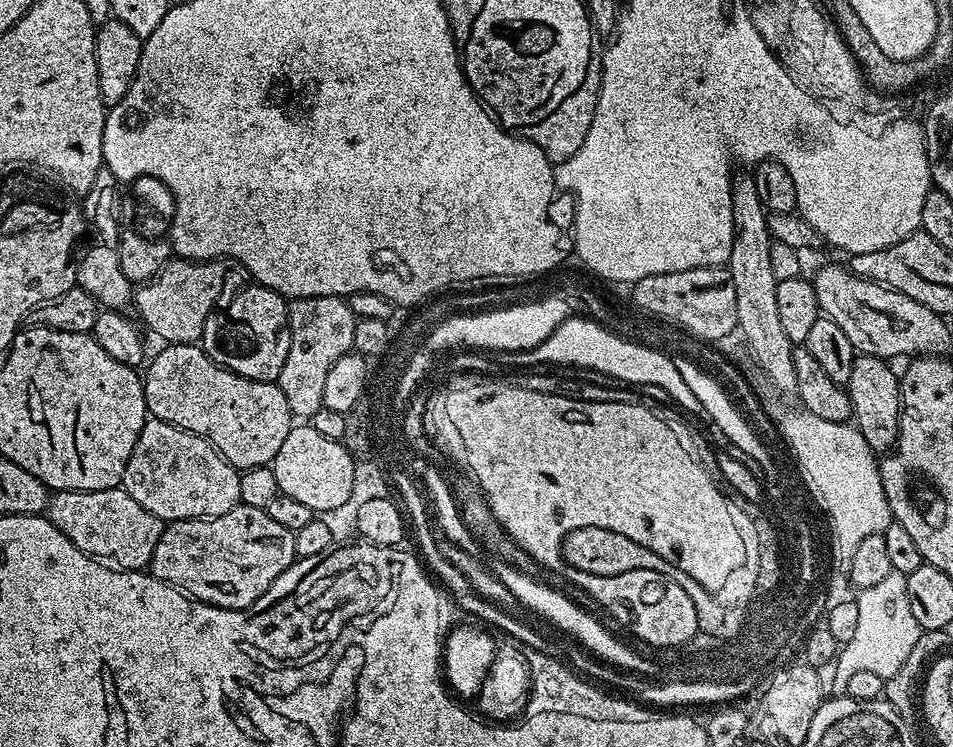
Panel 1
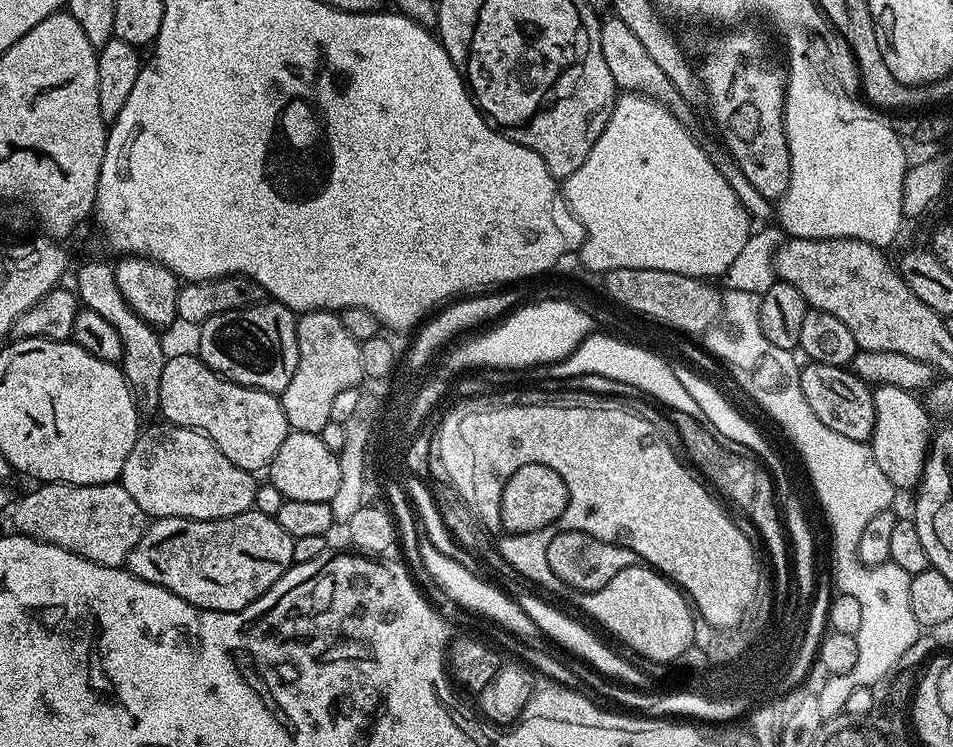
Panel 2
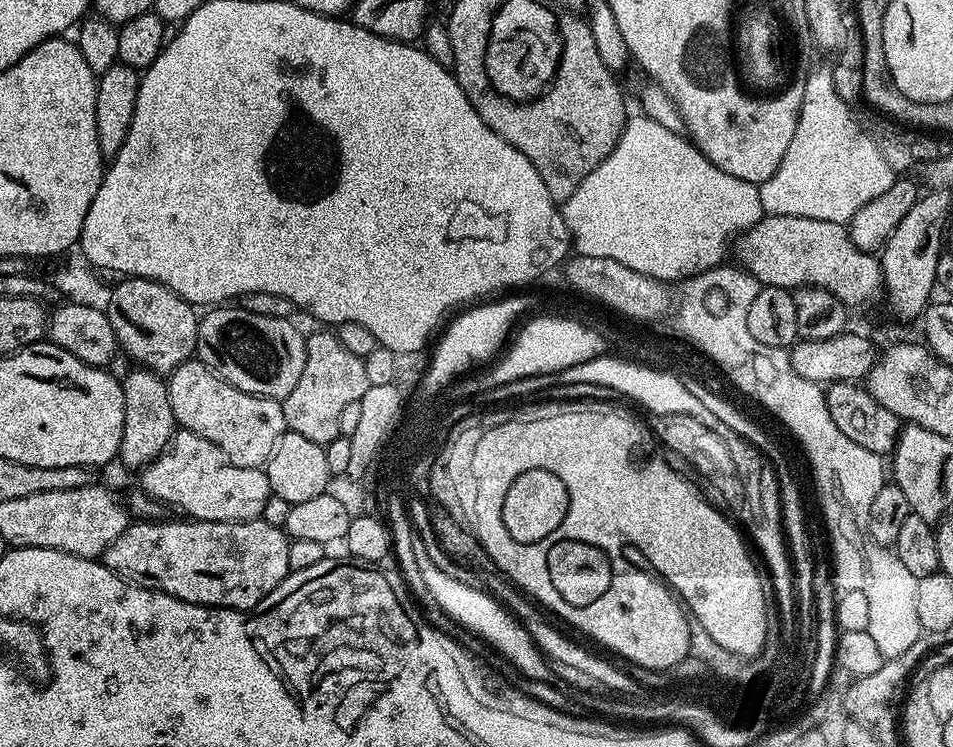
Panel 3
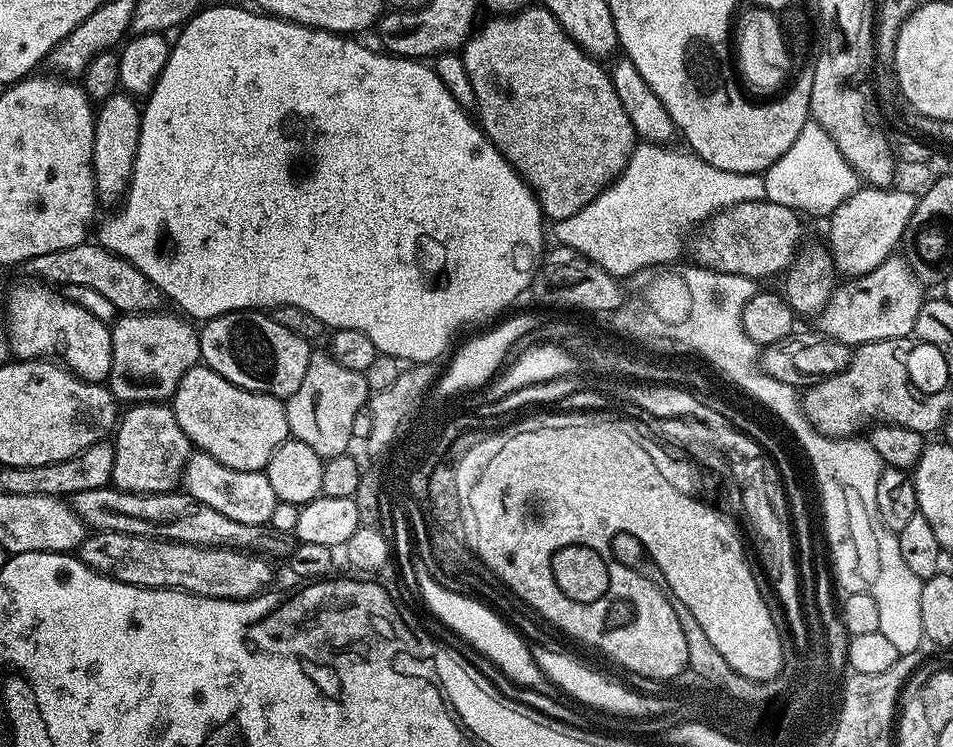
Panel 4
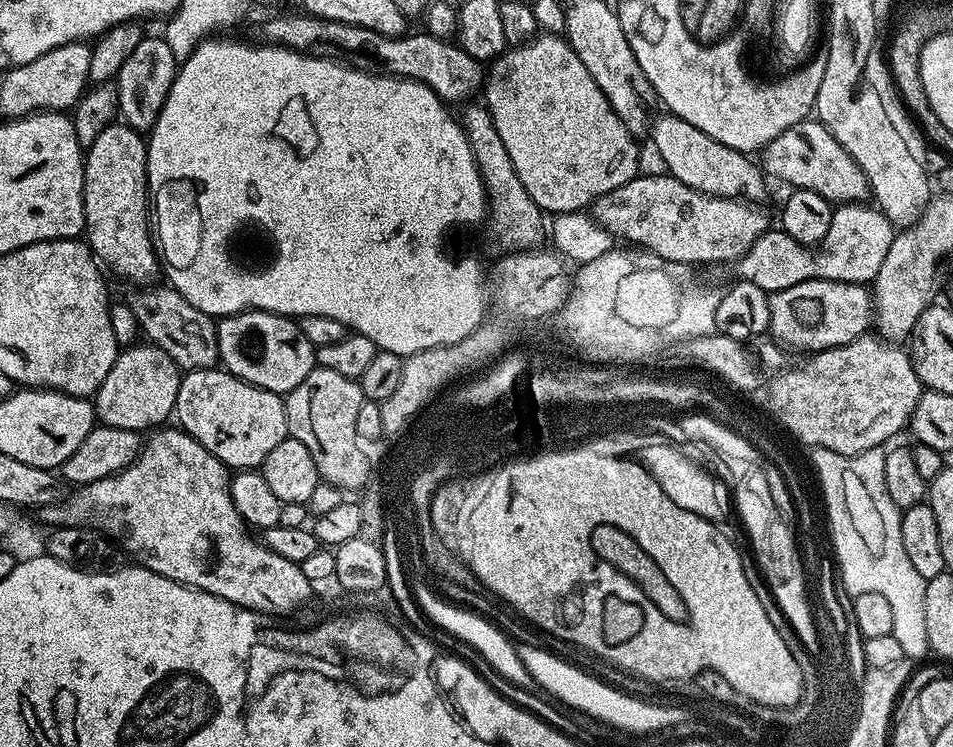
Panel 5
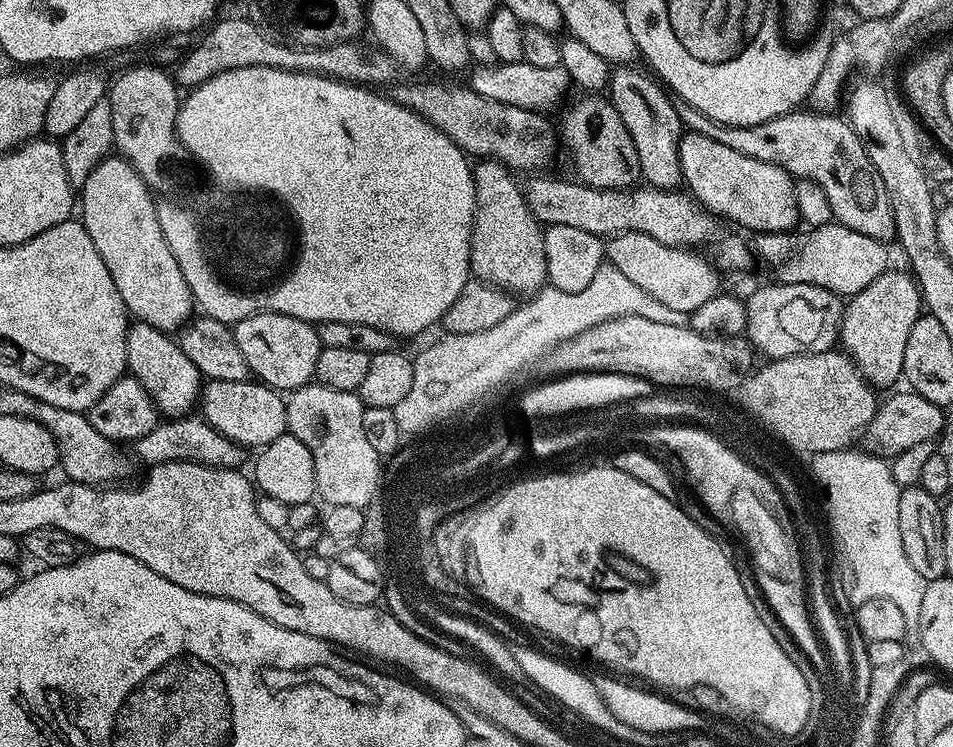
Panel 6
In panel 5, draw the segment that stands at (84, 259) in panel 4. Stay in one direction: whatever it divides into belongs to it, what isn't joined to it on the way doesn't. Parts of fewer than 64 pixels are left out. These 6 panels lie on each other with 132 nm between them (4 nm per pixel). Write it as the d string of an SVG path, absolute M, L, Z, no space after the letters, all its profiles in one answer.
M150 284L137 287L138 290L126 298L127 304L134 312L137 327L143 335L146 334L145 339L157 348L166 351L166 354L170 355L171 360L178 365L182 372L215 367L219 363L215 319L204 311L198 310L196 306L191 306L190 302L186 298L182 298L175 288L166 284L156 286L158 285Z

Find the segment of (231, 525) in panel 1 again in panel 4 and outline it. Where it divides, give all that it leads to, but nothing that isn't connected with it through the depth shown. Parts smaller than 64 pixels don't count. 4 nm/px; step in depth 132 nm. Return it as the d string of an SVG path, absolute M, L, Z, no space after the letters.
M97 532L85 535L84 541L78 549L78 558L88 568L100 573L101 576L111 576L118 582L123 584L133 584L139 588L178 588L181 592L193 592L199 596L209 596L210 598L218 598L219 600L243 600L251 601L251 596L256 596L268 583L272 580L272 568L267 559L263 555L253 554L251 551L237 551L235 548L195 548L193 544L179 544L173 540L153 540L150 536L131 536L130 534L118 534L117 532Z

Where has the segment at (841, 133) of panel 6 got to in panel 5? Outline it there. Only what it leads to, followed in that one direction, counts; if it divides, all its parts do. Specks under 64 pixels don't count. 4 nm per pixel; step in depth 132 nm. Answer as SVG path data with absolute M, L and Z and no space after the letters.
M809 118L782 130L774 142L762 149L762 167L769 177L777 176L789 189L805 188L822 194L833 205L859 204L872 195L872 187L858 162L846 154L838 140L815 118Z

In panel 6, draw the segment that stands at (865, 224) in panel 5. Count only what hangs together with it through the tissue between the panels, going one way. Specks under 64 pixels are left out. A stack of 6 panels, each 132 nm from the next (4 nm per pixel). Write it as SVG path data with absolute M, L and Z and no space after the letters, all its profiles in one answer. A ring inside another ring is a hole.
M835 222L817 228L793 230L790 232L762 232L755 237L754 252L772 268L777 281L782 284L809 284L822 286L841 298L856 296L874 278L889 271L888 252L885 241L866 238L858 230L850 230ZM623 232L611 237L606 244L607 263L622 278L630 278L637 293L645 292L654 303L684 314L698 310L698 306L710 302L710 298L721 291L721 273L715 263L696 252L699 251L671 248L658 242L658 238L650 238L650 234L641 232Z

